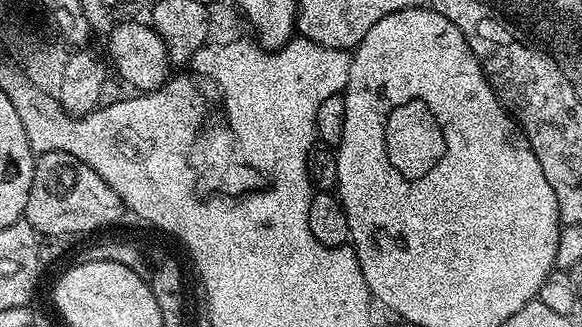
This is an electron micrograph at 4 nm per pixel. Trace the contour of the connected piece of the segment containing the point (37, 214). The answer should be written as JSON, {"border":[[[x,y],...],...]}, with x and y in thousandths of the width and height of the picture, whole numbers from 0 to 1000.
{"border":[[[89,459],[62,480],[58,547],[52,560],[52,596],[45,609],[40,673],[60,694],[64,716],[134,719],[158,713],[192,688],[216,642],[210,609],[175,547],[170,517],[156,517],[127,474]]]}

